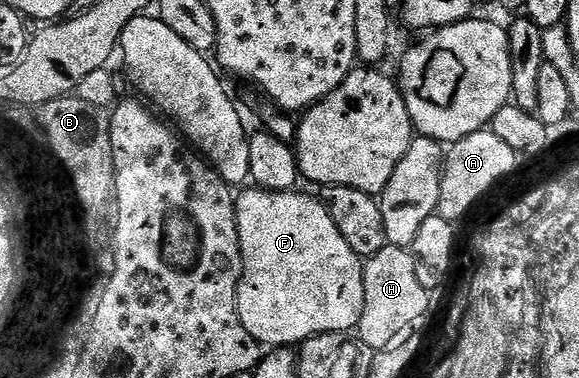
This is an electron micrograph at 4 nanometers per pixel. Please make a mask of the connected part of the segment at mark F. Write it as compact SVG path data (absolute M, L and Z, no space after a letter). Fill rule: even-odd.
M245 188L236 195L237 236L241 249L241 279L237 311L243 328L265 348L293 348L316 334L356 331L363 316L363 260L343 240L331 212L320 197L293 190Z

